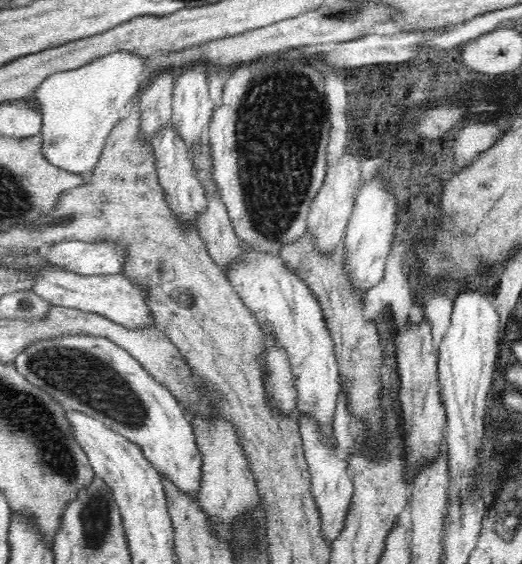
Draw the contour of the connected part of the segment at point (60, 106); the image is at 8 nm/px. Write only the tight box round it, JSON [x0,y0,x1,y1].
[32,50,153,176]

